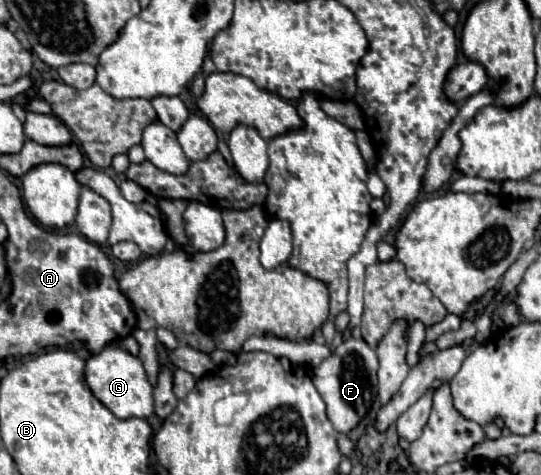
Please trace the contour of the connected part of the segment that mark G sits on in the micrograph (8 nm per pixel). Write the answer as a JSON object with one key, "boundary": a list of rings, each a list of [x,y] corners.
{"boundary":[[[118,344],[104,348],[98,354],[92,354],[84,366],[84,380],[92,394],[118,418],[148,418],[154,414],[152,386],[144,372],[140,358],[128,354]]]}

